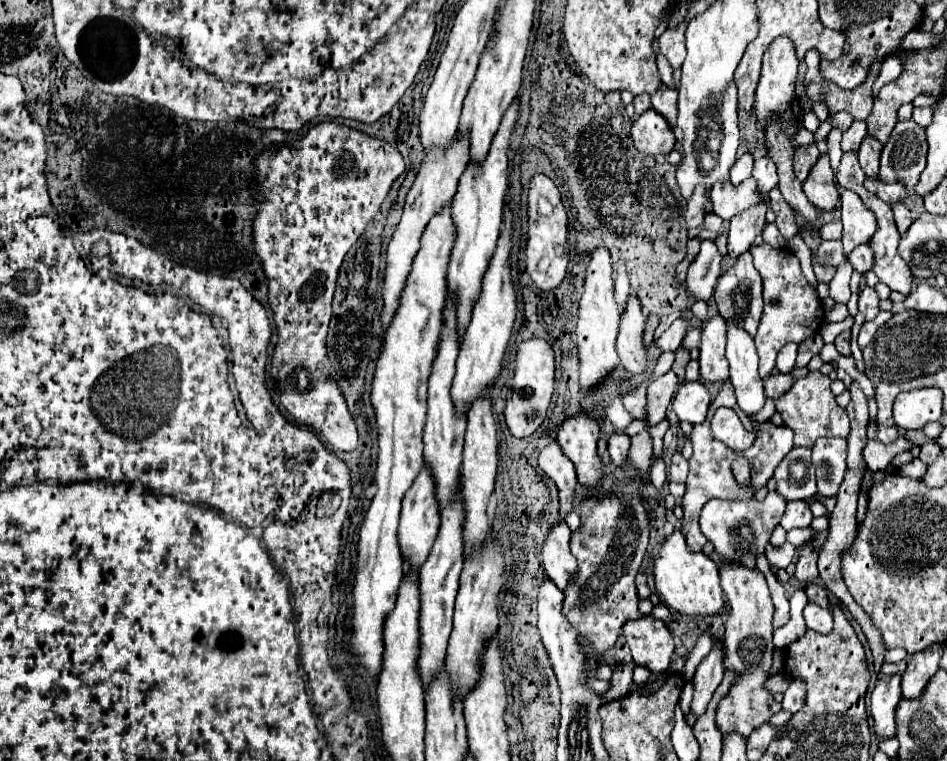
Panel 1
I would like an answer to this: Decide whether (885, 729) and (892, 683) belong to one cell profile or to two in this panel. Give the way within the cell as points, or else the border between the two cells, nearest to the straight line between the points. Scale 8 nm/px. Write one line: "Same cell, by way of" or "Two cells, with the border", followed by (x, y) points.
Same cell, by way of (886, 707)

